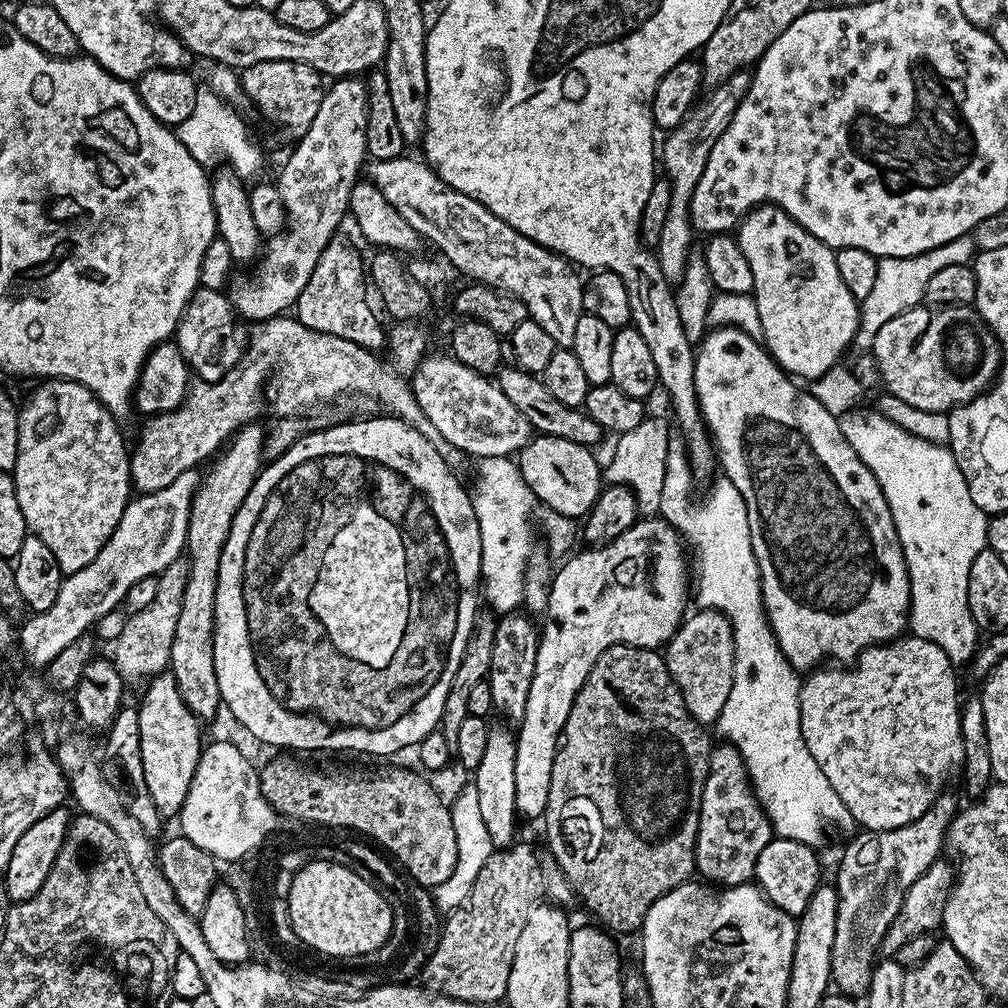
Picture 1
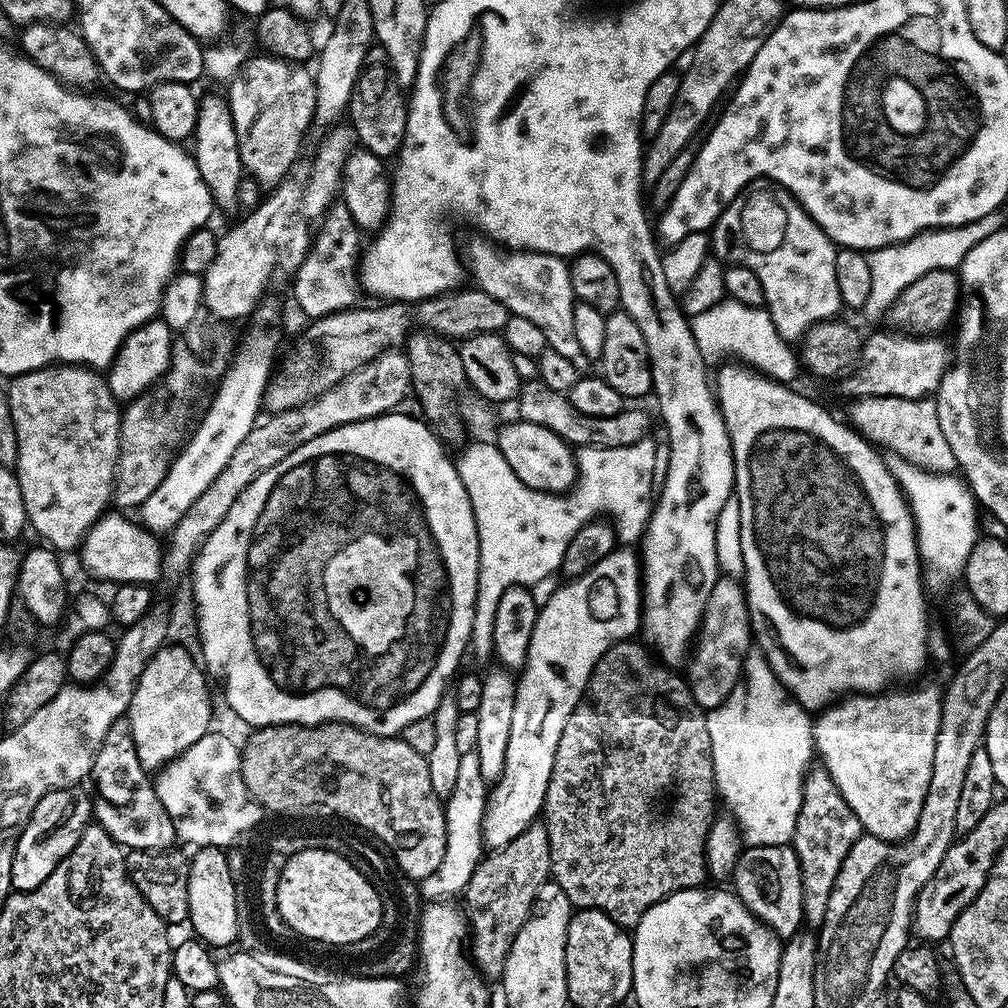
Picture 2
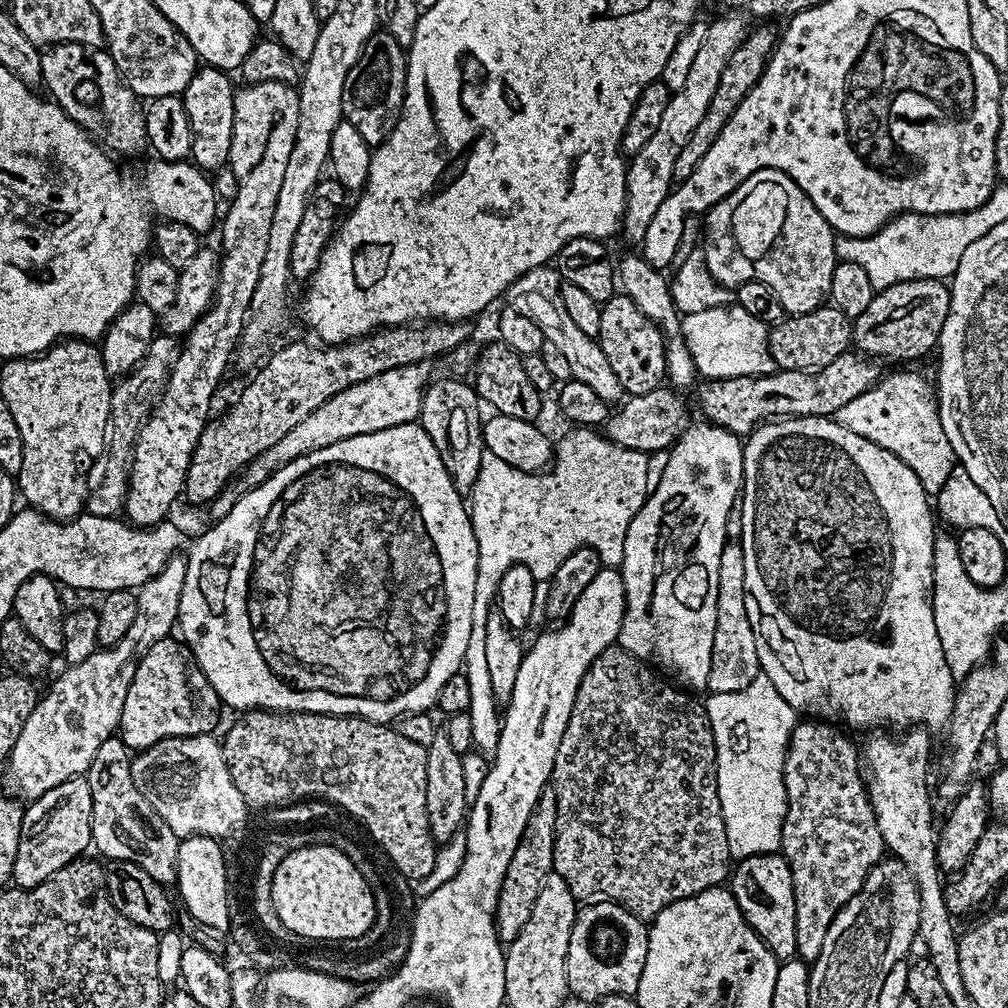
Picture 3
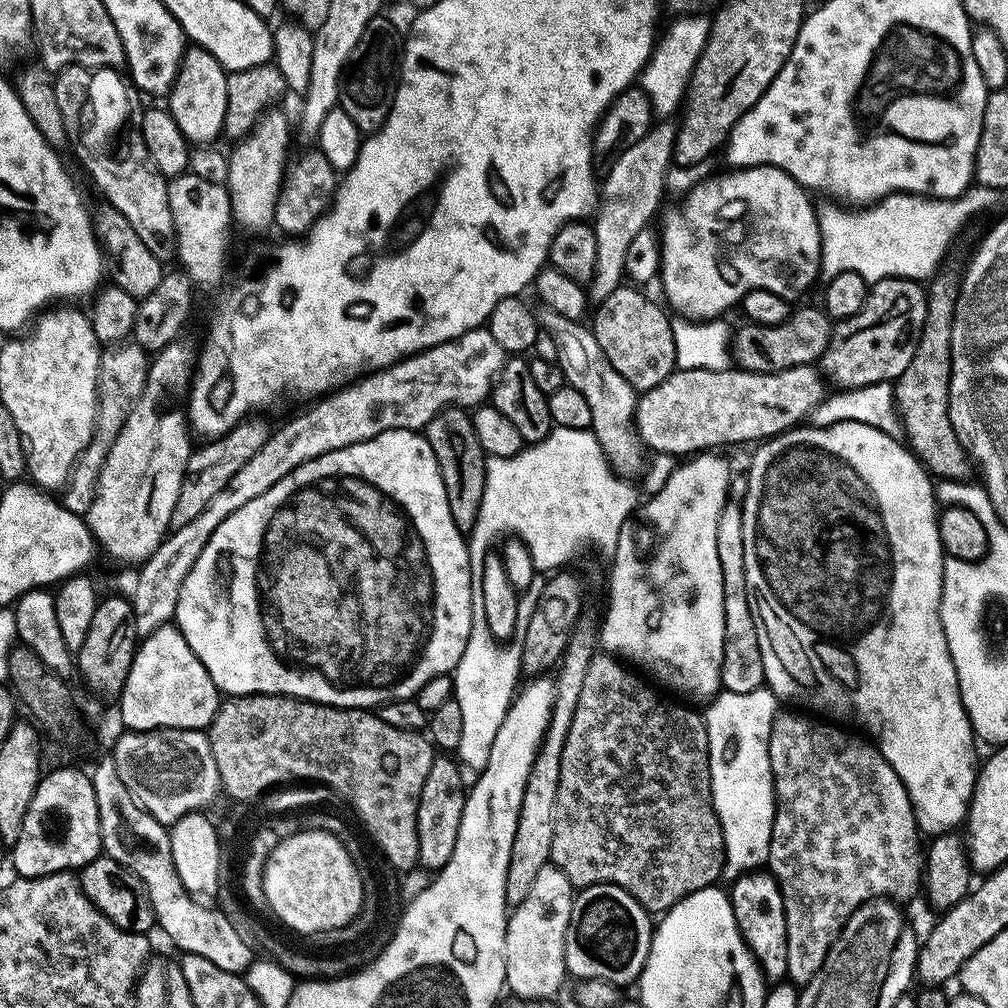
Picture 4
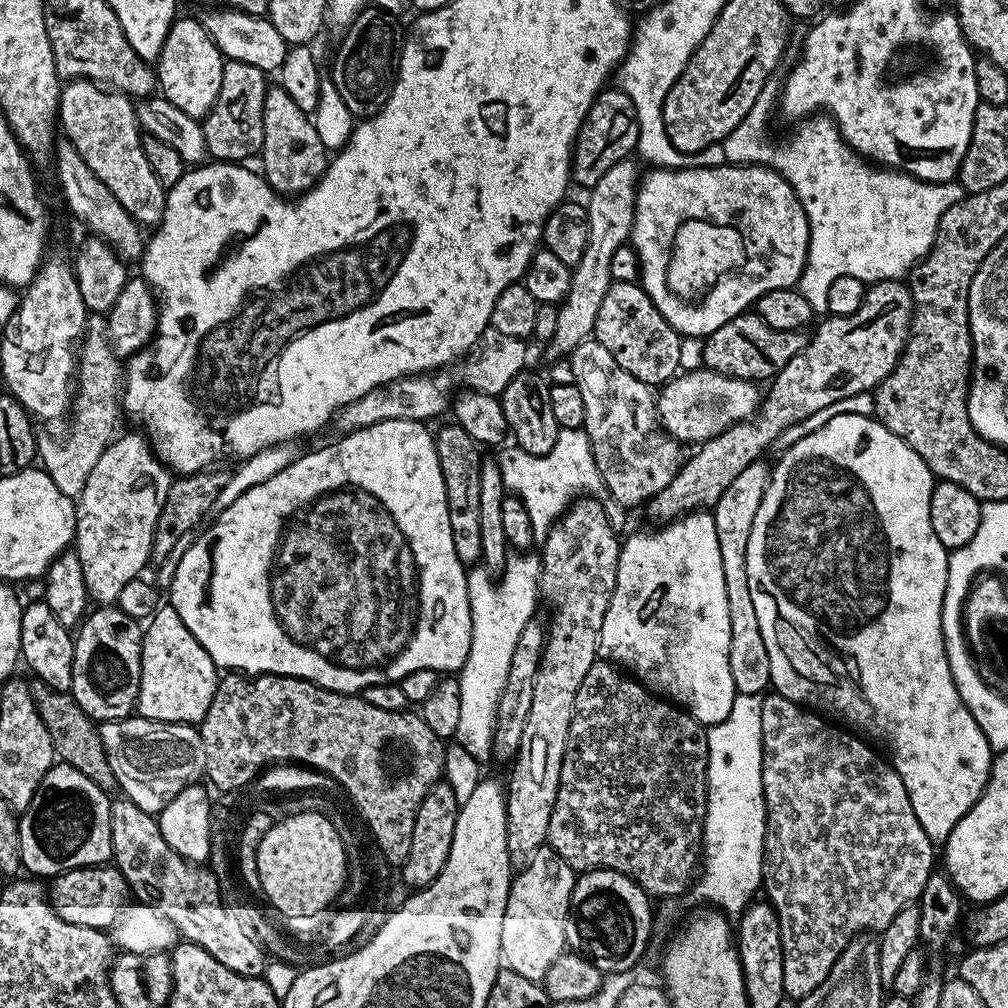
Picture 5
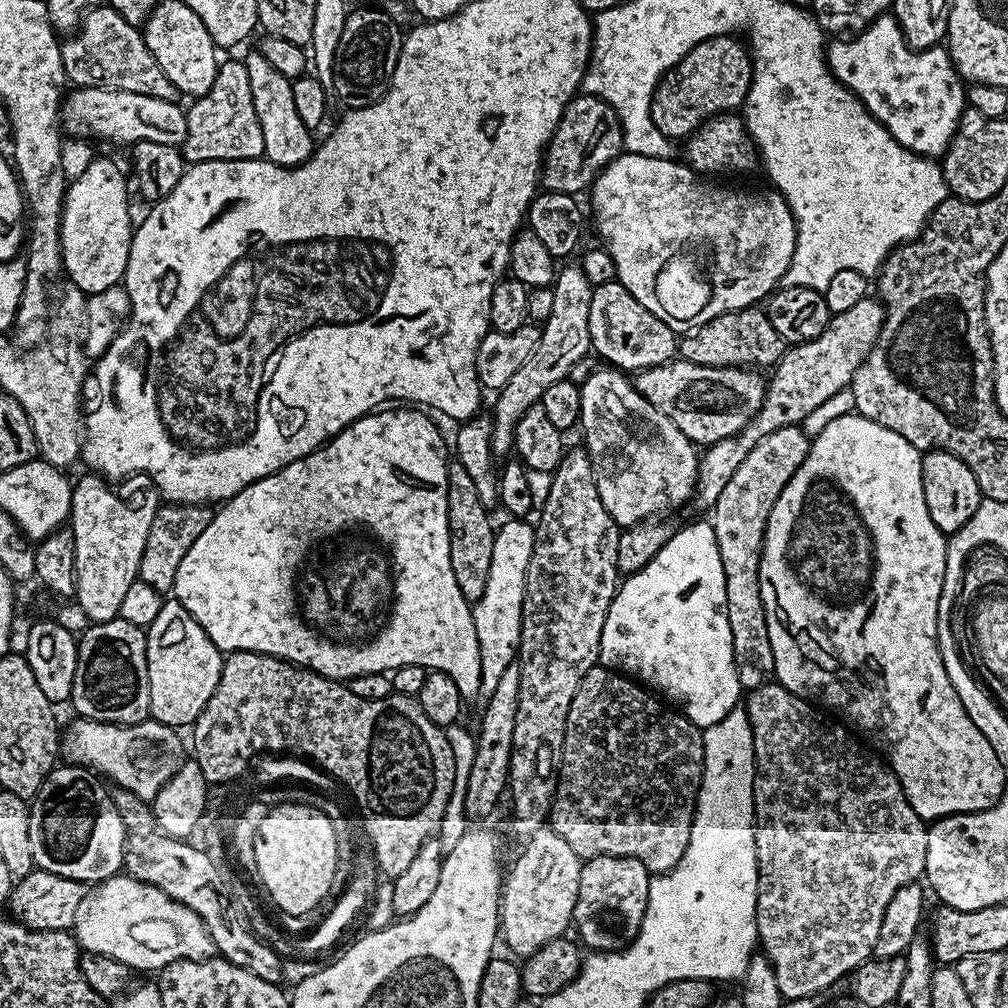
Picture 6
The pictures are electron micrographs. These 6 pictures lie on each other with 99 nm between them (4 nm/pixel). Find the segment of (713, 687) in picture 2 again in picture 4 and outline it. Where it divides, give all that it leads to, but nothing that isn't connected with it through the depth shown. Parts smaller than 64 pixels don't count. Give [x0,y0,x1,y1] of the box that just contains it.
[718,503,764,694]

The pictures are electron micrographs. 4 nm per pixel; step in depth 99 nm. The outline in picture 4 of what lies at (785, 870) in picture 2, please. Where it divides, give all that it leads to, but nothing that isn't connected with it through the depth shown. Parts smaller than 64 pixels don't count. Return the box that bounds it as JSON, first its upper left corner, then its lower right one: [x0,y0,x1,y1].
[730,870,787,982]

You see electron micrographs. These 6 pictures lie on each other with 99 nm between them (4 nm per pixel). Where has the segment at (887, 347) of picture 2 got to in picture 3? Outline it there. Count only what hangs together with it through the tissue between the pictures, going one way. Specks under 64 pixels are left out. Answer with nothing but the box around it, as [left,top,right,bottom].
[699,350,882,438]

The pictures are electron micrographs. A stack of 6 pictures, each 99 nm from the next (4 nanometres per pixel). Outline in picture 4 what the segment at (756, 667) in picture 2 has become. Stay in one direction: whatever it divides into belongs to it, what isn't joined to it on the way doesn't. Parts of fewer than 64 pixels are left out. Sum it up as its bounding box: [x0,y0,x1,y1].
[703,686,778,878]

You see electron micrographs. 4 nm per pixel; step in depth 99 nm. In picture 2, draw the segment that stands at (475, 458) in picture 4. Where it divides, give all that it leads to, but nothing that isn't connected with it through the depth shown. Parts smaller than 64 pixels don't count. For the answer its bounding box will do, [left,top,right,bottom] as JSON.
[406,330,466,445]

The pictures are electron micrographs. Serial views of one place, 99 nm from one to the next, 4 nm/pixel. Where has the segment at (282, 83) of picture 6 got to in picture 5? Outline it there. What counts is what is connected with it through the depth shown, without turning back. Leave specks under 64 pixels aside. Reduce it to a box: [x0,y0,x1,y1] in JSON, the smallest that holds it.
[259,86,329,198]

